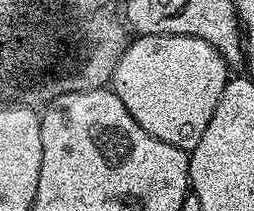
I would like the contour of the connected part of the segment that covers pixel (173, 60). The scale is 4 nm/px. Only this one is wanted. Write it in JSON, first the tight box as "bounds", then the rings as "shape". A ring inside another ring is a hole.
{"bounds":[112,33,230,151],"shape":[[[165,33],[158,37],[137,36],[135,40],[133,45],[131,42],[125,48],[112,72],[112,92],[118,95],[118,99],[122,99],[126,111],[130,111],[133,119],[151,137],[162,139],[162,143],[170,143],[185,151],[198,147],[206,131],[206,123],[210,123],[210,115],[214,115],[214,107],[218,107],[218,99],[222,99],[222,91],[230,80],[230,66],[215,47],[206,43],[206,39]]]}

